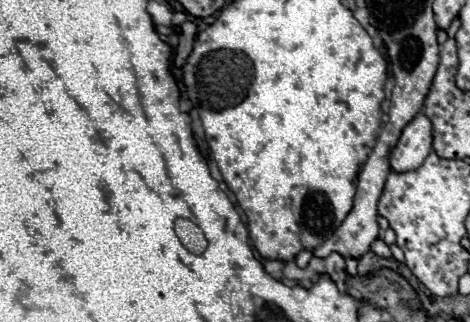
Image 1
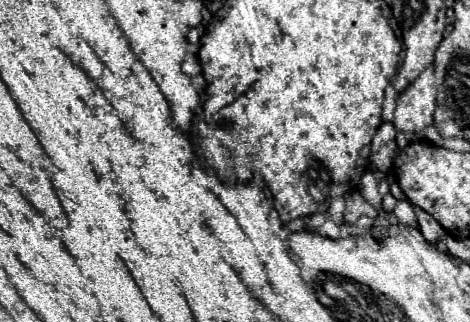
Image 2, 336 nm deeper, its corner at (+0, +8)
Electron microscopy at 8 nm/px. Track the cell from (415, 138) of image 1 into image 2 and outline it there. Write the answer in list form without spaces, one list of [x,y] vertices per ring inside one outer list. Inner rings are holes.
[[[426,68],[396,98],[392,124],[398,130],[414,130],[414,128],[426,126],[432,120],[432,114],[436,108],[434,100],[436,100],[436,90],[432,80],[432,70]]]

